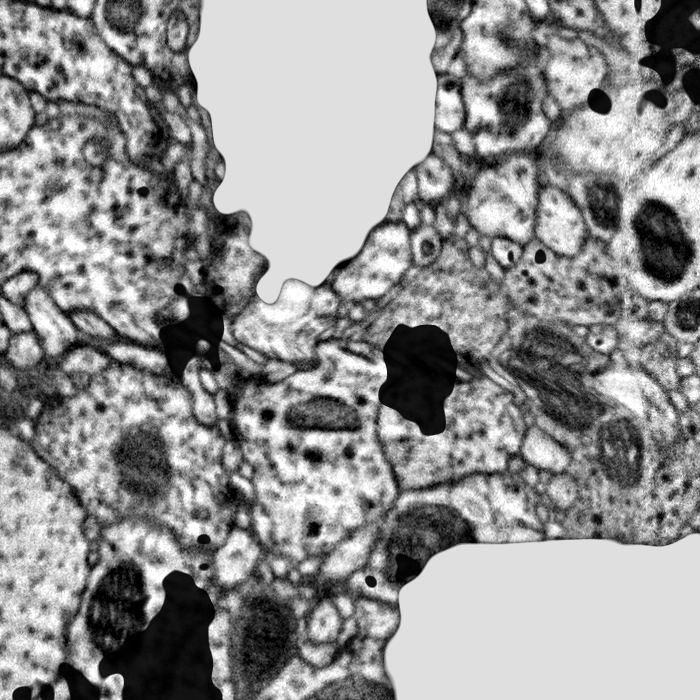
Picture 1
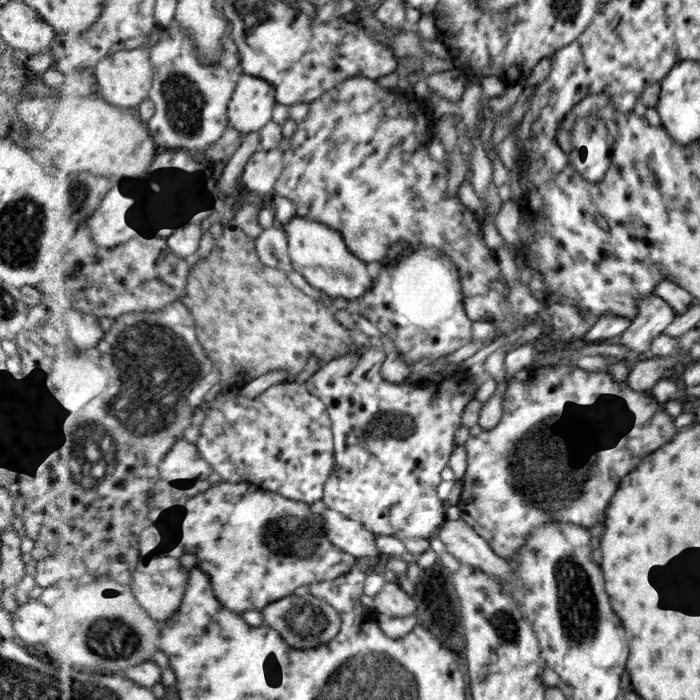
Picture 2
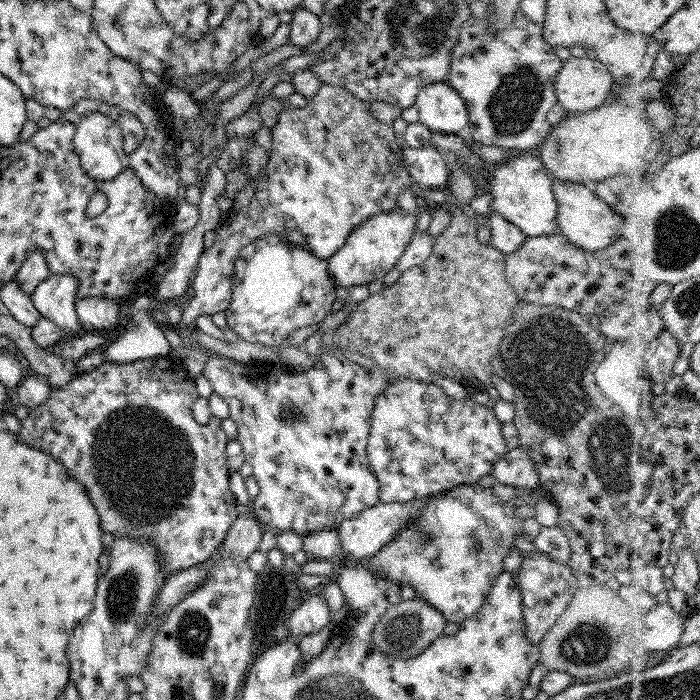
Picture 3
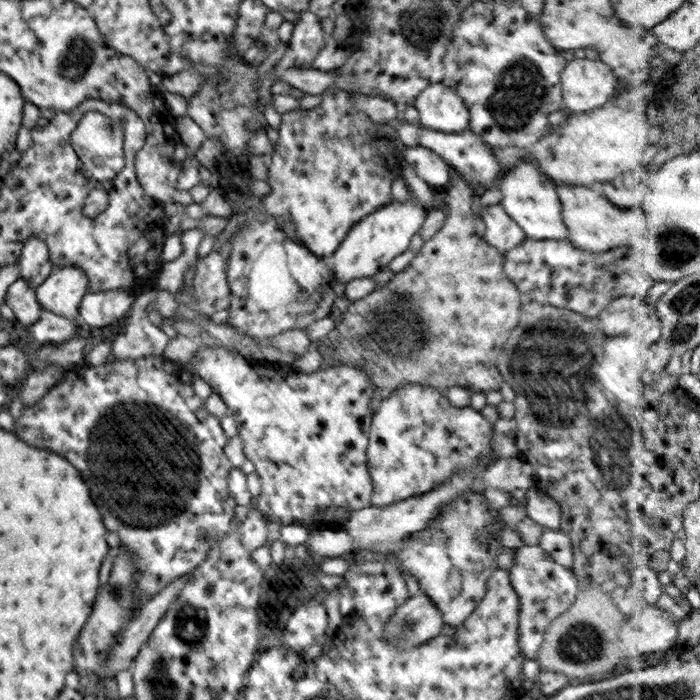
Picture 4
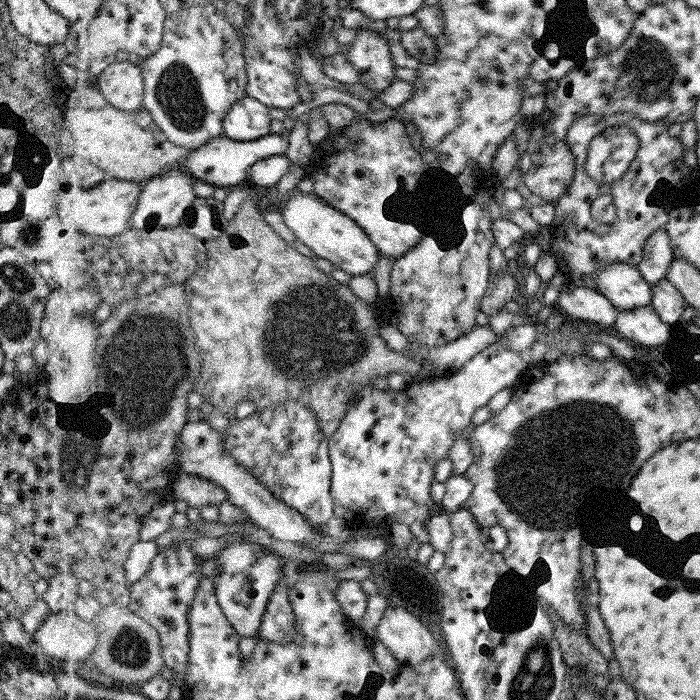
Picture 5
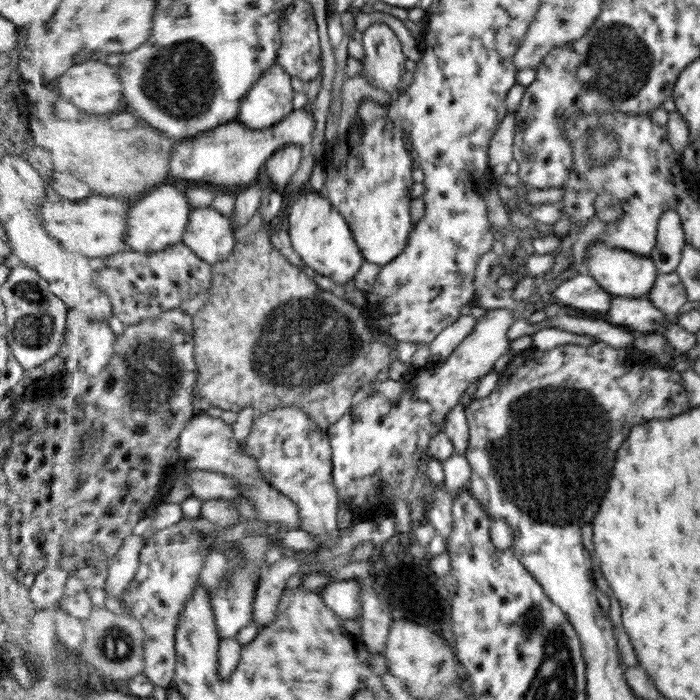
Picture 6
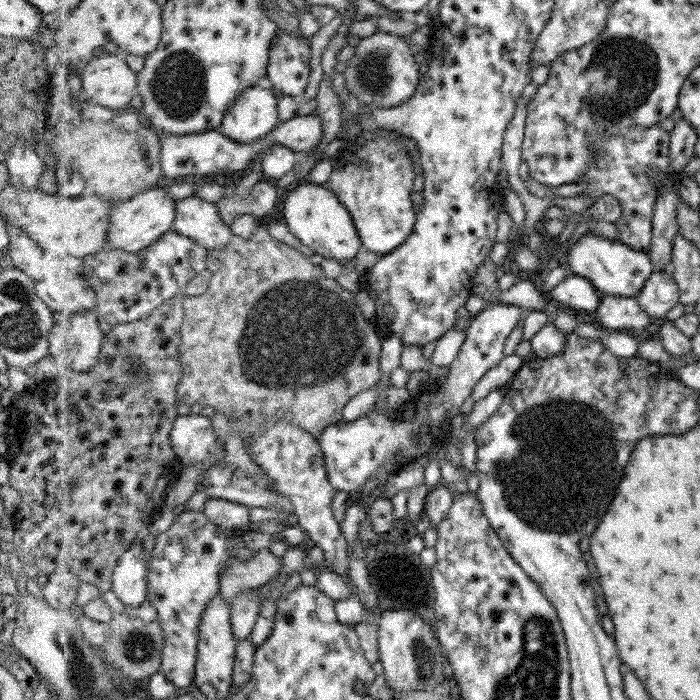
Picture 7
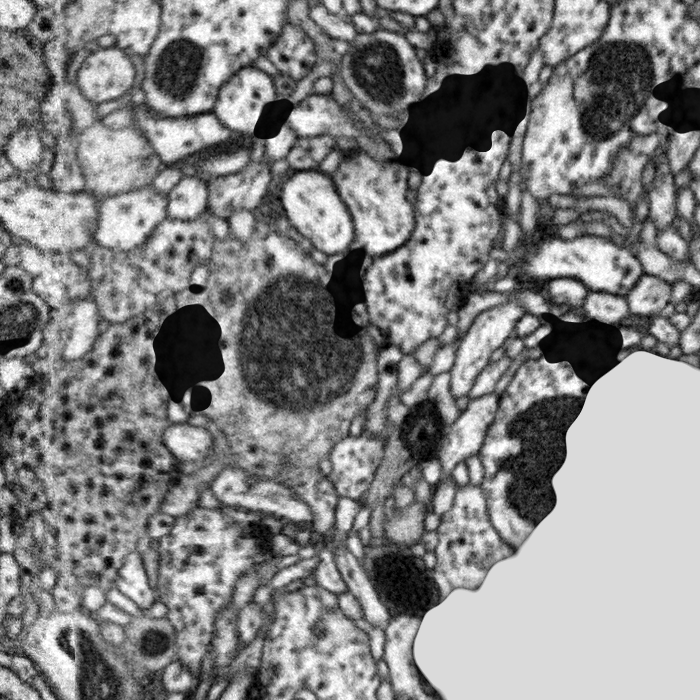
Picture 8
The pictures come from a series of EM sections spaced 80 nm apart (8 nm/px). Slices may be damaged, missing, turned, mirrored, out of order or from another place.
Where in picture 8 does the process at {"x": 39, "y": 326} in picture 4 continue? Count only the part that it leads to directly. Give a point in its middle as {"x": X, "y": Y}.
{"x": 609, "y": 309}

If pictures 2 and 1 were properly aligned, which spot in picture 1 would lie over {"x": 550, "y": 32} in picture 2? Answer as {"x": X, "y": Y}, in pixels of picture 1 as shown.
{"x": 136, "y": 39}

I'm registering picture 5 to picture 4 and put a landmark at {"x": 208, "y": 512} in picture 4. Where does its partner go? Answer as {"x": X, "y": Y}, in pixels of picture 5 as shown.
{"x": 491, "y": 516}

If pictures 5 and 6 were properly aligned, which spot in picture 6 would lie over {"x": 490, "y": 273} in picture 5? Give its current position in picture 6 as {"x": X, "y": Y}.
{"x": 479, "y": 271}

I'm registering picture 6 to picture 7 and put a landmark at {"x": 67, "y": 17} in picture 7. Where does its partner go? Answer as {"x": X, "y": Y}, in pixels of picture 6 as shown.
{"x": 39, "y": 25}

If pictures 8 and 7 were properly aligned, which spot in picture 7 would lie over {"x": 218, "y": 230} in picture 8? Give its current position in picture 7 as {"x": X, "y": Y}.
{"x": 222, "y": 243}

